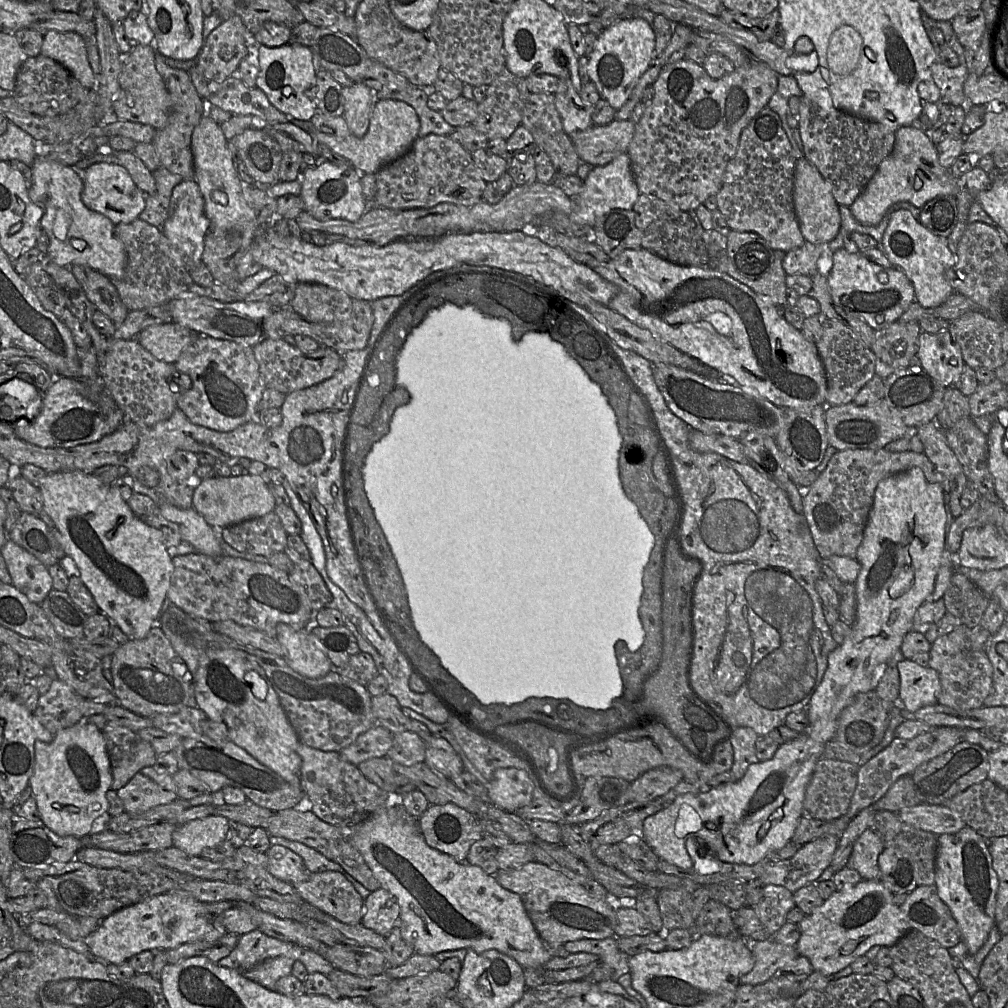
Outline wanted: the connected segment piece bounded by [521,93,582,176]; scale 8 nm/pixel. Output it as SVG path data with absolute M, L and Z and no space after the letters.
M530 93L522 116L522 123L534 137L534 141L549 155L557 176L577 175L581 159L570 136L565 132L556 108L555 94Z

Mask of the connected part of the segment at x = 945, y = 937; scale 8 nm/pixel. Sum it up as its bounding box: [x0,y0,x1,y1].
[899,885,961,949]

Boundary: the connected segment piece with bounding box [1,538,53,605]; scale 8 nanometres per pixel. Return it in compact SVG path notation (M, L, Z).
M9 538L1 548L1 554L13 586L24 593L31 602L40 605L53 589L47 567Z

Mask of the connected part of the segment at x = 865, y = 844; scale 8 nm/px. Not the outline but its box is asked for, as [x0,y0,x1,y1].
[845,827,884,880]

